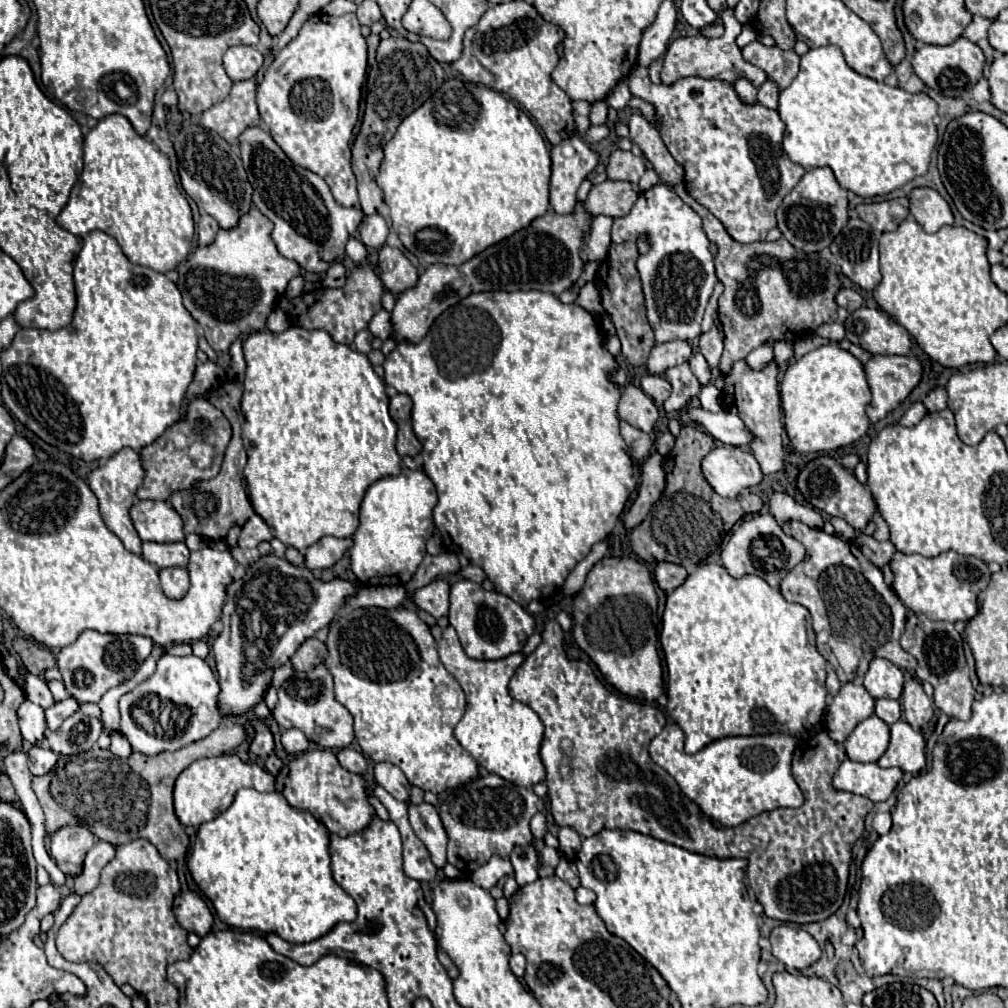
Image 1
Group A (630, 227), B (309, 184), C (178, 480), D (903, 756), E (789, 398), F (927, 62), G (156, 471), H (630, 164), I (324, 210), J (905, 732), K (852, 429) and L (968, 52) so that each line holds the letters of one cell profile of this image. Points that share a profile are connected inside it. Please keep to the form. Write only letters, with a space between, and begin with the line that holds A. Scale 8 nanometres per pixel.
A
B I
C G
D J
E K
F L
H

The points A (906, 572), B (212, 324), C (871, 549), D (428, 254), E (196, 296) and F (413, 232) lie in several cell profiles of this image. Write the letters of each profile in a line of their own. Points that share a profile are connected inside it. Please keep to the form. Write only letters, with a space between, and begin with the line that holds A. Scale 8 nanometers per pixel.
A
B E
C
D F

